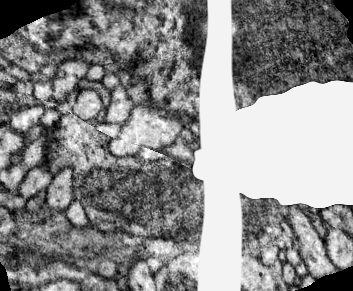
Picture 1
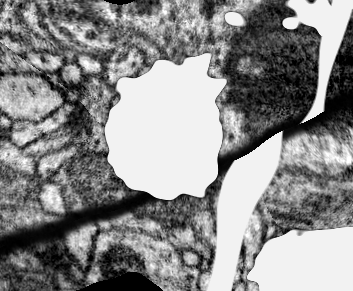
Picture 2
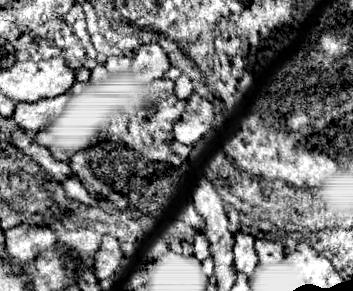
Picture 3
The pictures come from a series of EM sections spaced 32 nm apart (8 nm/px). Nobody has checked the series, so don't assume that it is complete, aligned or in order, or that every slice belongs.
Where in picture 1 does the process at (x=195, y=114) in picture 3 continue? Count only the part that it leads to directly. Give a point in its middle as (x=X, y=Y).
(x=119, y=108)

